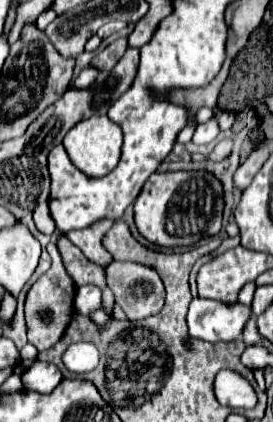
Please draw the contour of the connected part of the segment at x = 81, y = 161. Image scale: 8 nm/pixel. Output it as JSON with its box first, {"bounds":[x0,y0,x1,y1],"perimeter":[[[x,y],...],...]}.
{"bounds":[63,117,121,177],"perimeter":[[[91,117],[91,119],[83,119],[79,121],[63,139],[65,151],[71,159],[71,163],[85,175],[89,177],[103,177],[109,171],[115,169],[115,165],[119,163],[119,155],[121,155],[121,127],[115,125],[113,121],[109,121],[107,117]]]}

